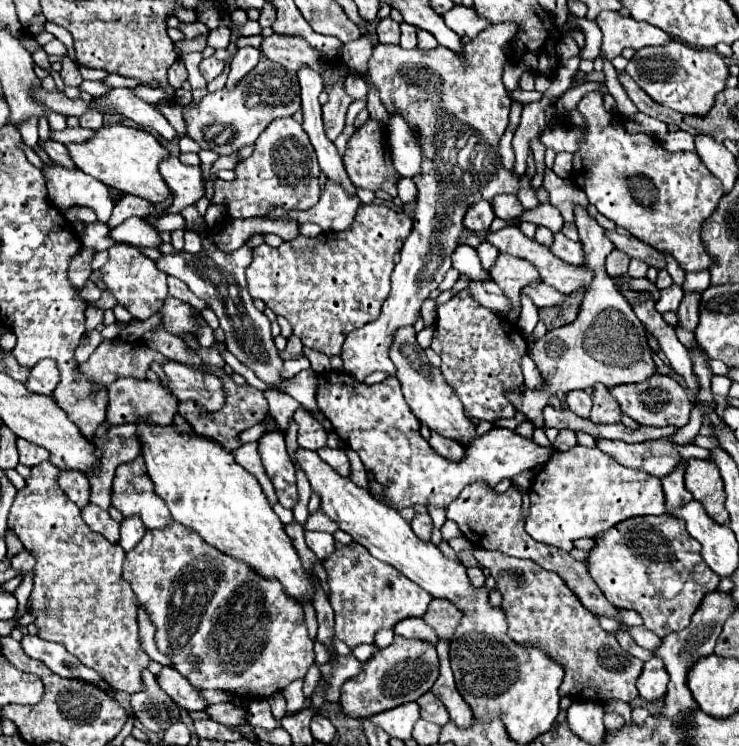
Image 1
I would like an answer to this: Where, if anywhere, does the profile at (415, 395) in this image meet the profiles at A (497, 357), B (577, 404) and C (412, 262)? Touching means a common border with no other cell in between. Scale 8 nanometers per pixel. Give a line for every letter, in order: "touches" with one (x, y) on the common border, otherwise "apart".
A: touches (453, 392)
B: apart
C: touches (391, 345)

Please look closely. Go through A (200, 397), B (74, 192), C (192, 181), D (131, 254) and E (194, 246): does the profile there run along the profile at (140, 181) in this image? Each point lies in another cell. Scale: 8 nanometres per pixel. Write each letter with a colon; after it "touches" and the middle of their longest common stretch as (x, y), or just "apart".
A: apart
B: touches (93, 176)
C: touches (161, 173)
D: apart
E: apart

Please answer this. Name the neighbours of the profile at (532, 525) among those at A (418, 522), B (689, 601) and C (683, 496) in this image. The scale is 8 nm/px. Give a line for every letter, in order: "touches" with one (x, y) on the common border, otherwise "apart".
A: apart
B: touches (628, 518)
C: touches (664, 493)

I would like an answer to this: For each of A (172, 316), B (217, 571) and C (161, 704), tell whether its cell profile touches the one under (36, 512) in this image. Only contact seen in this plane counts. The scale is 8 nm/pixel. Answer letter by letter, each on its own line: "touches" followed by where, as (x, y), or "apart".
A: apart
B: touches (129, 583)
C: touches (141, 681)

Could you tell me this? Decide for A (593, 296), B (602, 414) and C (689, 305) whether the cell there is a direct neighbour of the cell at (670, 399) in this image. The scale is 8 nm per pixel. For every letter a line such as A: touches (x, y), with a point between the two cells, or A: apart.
A: touches (632, 382)
B: touches (615, 400)
C: apart

